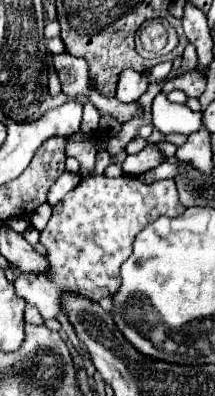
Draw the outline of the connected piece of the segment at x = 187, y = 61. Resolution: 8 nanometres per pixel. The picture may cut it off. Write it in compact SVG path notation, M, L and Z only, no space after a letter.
M188 43L184 53L182 55L182 64L178 69L172 69L169 75L166 77L165 81L169 81L176 76L181 75L181 73L192 70L198 64L198 56L195 47Z

